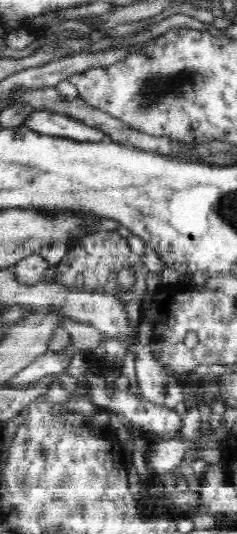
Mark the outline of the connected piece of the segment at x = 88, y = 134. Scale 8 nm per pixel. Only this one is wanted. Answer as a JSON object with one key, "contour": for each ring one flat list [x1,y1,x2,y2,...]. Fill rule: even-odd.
{"contour":[[31,109,25,114,21,125,30,127,46,135,60,135,63,138,97,142,106,139,105,133,99,129,75,121,75,119,48,110]]}

